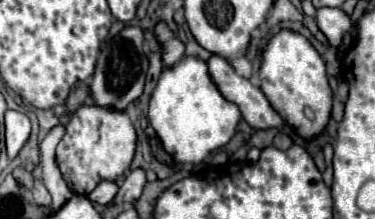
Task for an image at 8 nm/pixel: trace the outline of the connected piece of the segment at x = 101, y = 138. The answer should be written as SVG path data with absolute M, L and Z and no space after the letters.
M81 106L65 126L65 136L57 146L57 164L65 168L69 188L75 194L91 194L103 180L115 182L123 176L135 154L137 134L127 112L107 112L99 106Z

